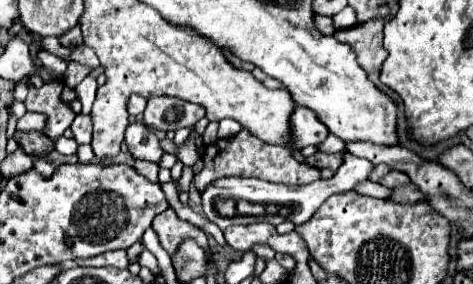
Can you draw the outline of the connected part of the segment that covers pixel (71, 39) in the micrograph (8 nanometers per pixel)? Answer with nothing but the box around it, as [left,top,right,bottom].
[59,24,83,46]

